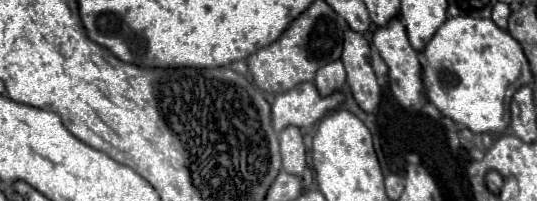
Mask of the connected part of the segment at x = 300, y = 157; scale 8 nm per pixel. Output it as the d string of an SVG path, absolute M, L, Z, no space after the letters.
M285 127L279 137L281 143L281 157L283 157L283 169L293 175L303 175L307 165L303 135L297 127Z

